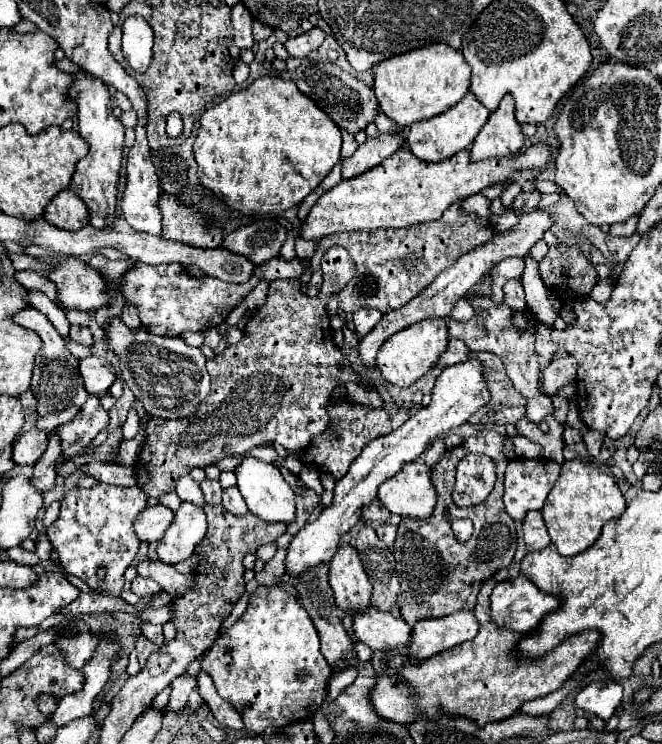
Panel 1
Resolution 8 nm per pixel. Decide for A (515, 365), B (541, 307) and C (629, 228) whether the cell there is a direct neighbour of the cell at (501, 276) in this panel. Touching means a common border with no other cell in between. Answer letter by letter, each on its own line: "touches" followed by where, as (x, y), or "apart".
A: touches (495, 303)
B: touches (523, 266)
C: apart

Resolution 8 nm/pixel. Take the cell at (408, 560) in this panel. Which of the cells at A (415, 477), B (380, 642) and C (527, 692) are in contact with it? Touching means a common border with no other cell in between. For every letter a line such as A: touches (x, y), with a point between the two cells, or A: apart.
A: touches (435, 502)
B: touches (405, 621)
C: touches (479, 591)

